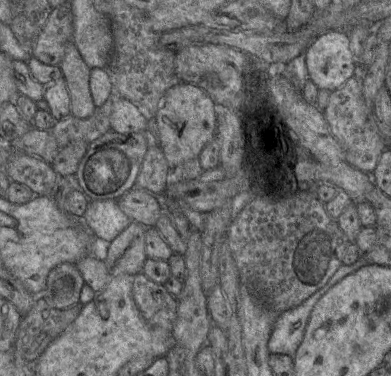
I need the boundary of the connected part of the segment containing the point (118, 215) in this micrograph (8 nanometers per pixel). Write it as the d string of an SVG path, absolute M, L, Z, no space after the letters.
M114 199L91 200L83 219L91 233L105 243L114 240L132 222Z

